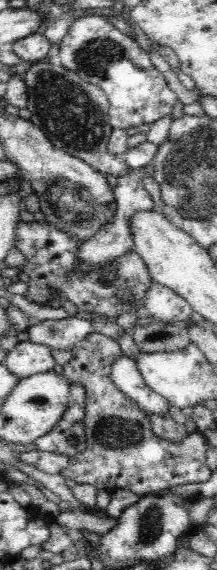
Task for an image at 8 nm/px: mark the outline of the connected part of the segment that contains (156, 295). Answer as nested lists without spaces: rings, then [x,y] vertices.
[[[154,282],[150,285],[150,289],[146,291],[143,303],[145,303],[144,308],[147,310],[148,316],[165,322],[186,321],[190,319],[193,312],[190,304],[178,293]]]

